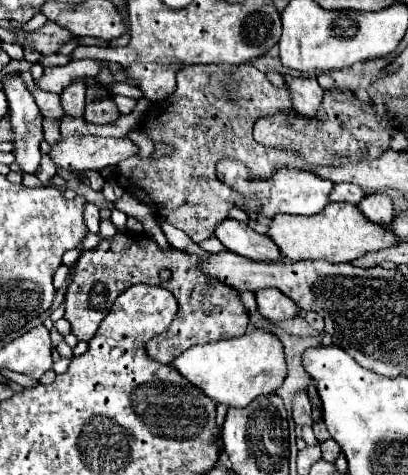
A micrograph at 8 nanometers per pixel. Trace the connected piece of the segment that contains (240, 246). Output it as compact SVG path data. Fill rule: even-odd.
M225 219L217 229L215 237L223 243L223 247L235 255L241 255L251 261L279 261L279 247L267 239L265 235L255 233L247 223L239 223L235 219Z

